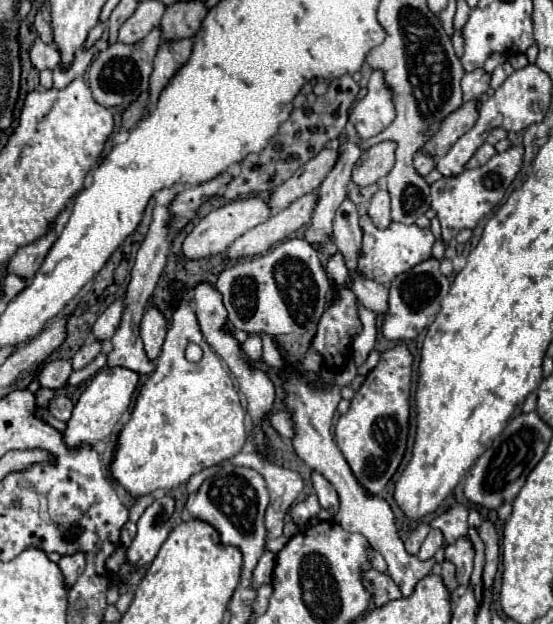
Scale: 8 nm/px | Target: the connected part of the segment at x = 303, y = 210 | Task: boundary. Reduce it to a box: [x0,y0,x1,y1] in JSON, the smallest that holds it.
[229,194,315,258]

